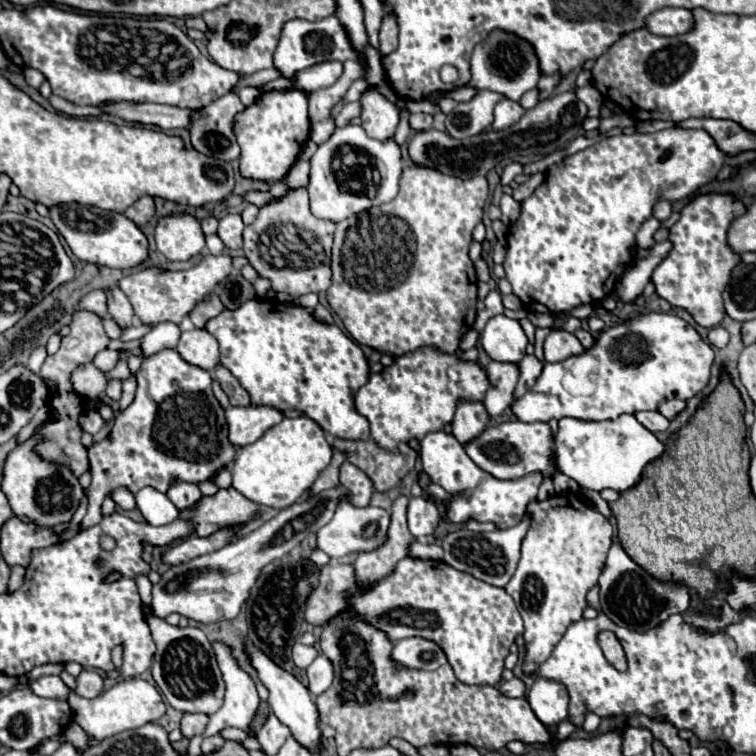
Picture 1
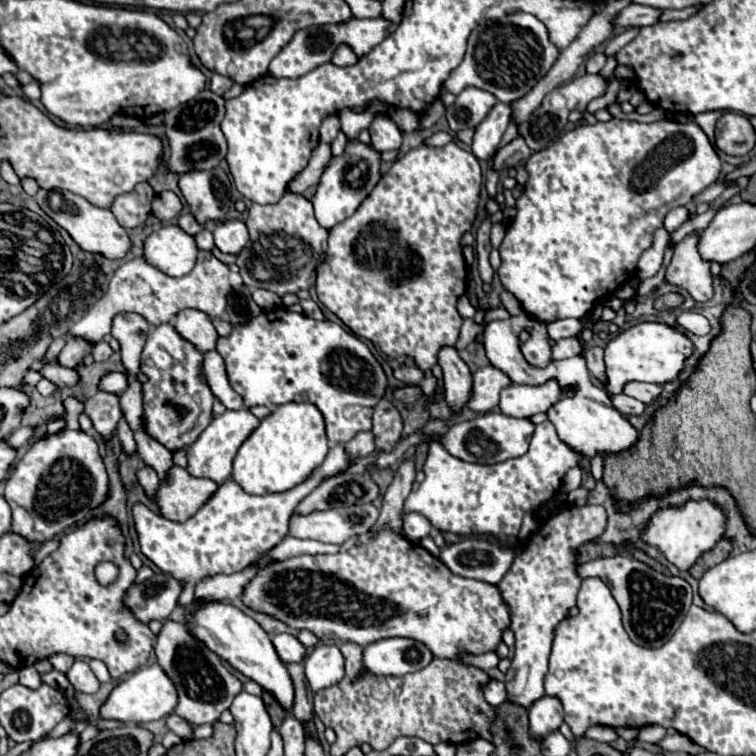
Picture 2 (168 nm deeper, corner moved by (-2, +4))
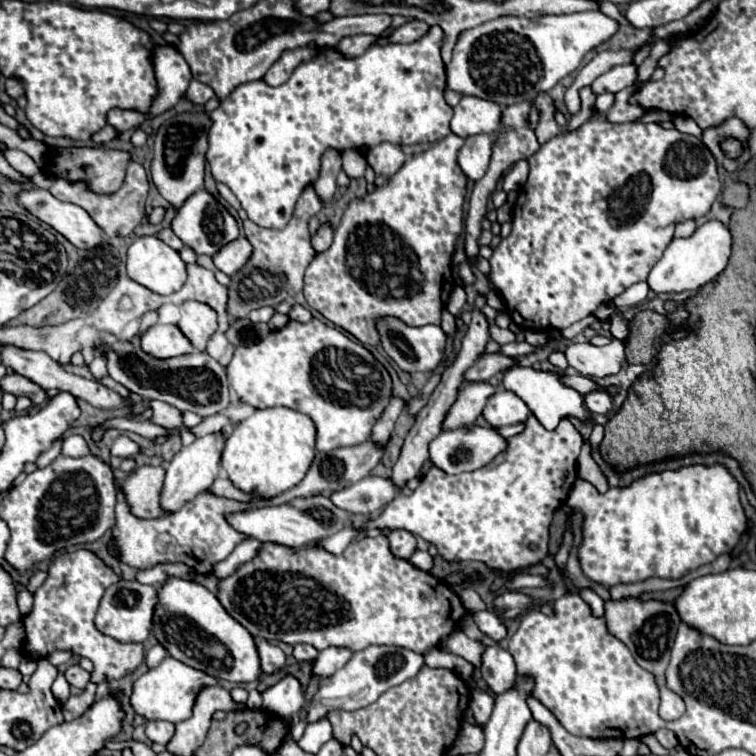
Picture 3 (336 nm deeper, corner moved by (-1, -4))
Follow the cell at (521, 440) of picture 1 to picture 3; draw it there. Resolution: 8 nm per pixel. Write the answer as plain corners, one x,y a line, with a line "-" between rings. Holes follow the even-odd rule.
467,426
457,430
443,430
429,444
429,458
433,460
435,466
445,470
447,474
461,474
487,466
497,454
505,450
507,450
507,440
493,426

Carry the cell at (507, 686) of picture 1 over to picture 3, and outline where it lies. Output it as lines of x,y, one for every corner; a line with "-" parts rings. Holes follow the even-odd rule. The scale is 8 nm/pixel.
473,690
471,692
471,710
473,710
473,718
479,722
479,724
485,724
493,712
493,706
495,706
495,700
491,694
483,692
483,690

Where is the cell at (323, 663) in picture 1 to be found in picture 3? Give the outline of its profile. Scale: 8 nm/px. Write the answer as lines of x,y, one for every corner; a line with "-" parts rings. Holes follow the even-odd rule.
325,648
319,652
319,656
313,660
313,676
319,680
331,678
339,668
343,668
353,652
349,648

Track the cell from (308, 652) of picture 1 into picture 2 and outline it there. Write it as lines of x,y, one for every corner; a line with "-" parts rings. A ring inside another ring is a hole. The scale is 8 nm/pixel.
274,634
272,636
272,644
276,648
276,654
280,656
280,660
284,664
290,664
290,662
300,662
306,654
304,646
298,642
298,638
290,636
290,634

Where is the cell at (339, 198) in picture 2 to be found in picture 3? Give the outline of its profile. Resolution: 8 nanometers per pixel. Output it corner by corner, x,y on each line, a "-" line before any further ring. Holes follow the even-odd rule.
323,222
319,226
319,230
313,236
313,248
317,252
325,252
333,242
333,224
331,222

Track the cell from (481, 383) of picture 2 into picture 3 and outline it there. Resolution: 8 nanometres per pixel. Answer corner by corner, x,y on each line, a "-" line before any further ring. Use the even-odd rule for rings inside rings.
467,382
455,400
455,404
449,408
447,418
443,422
445,430
455,430
463,426
471,426
481,414
487,404
487,400
497,392
495,386
489,382

